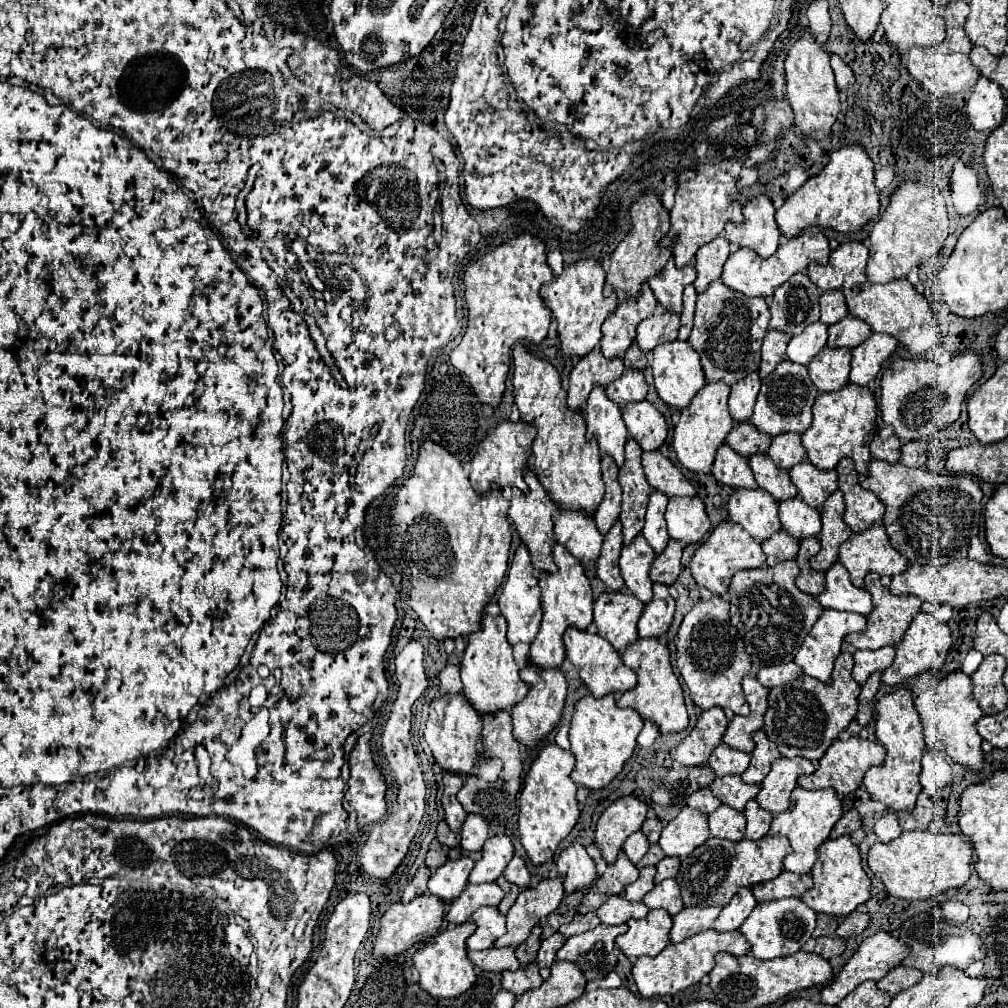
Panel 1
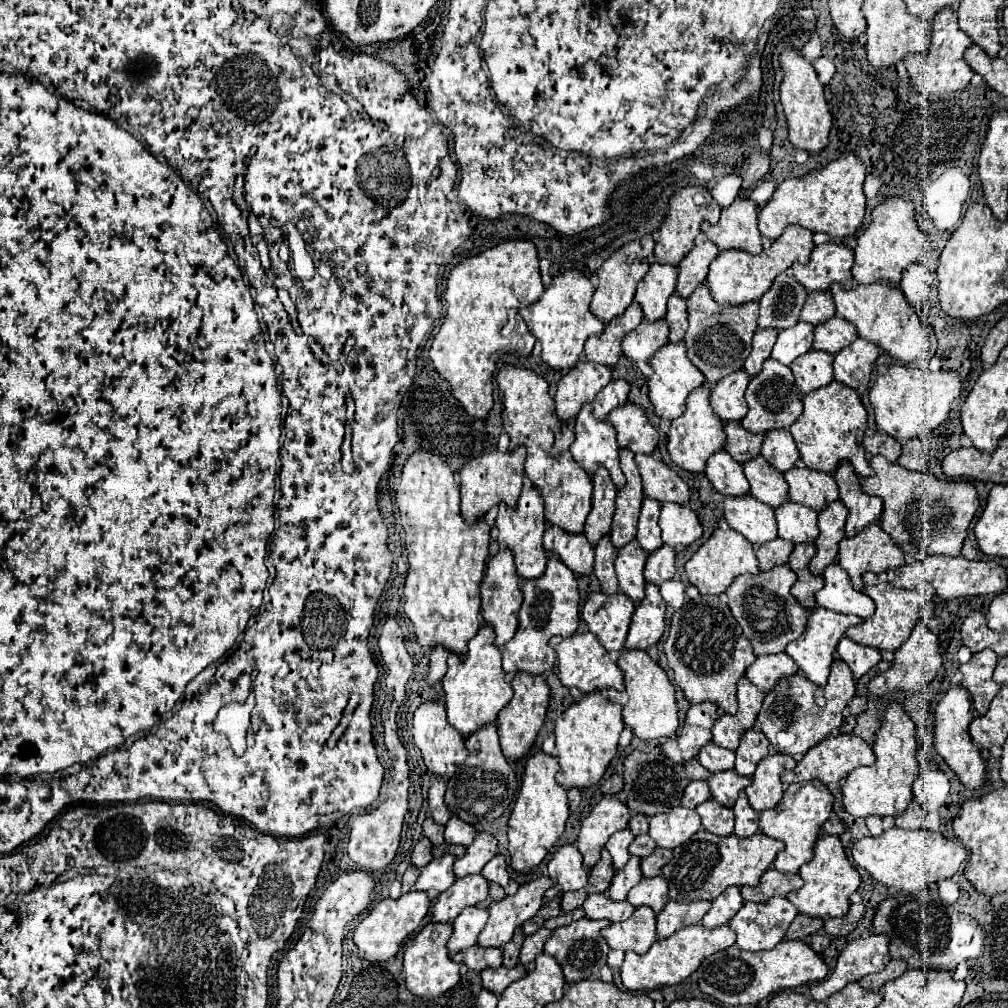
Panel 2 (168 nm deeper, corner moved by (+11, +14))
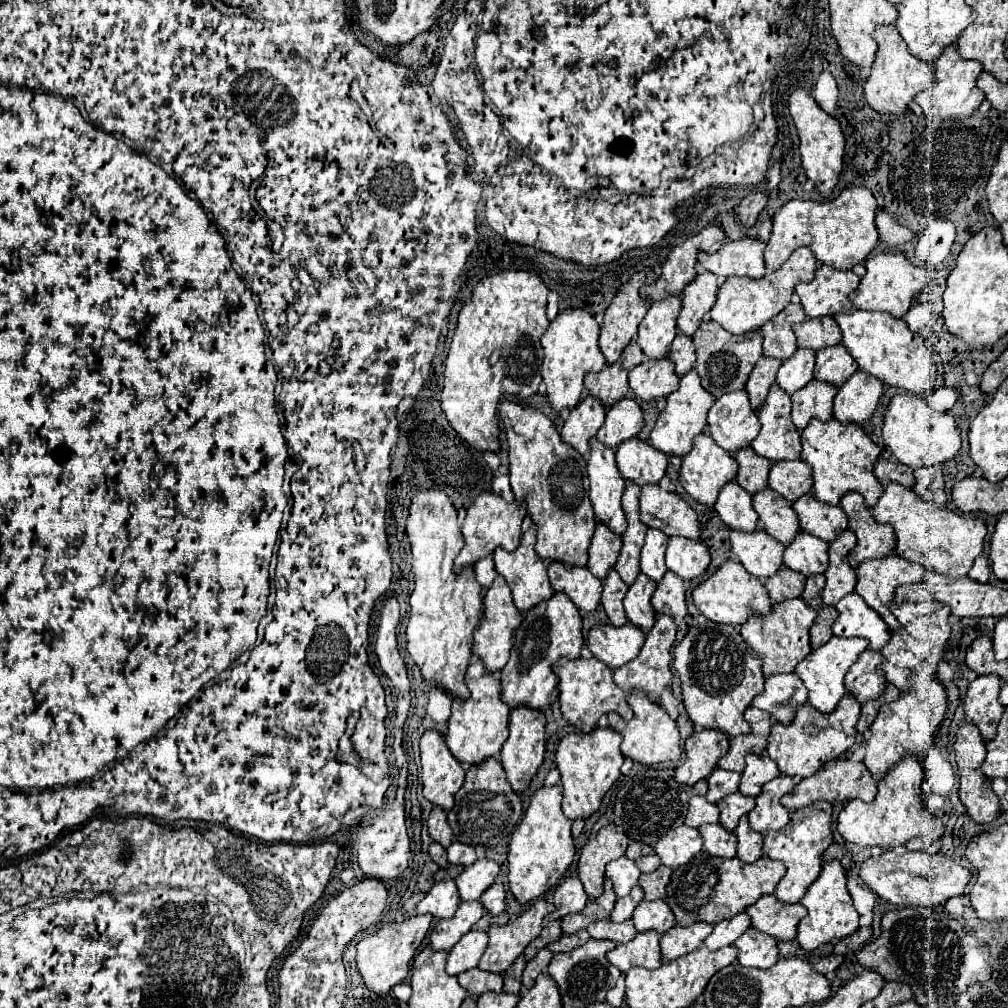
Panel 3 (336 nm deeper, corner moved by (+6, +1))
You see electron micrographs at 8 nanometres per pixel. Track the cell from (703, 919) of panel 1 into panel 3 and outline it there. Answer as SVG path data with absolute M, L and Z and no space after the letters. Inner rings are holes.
M693 923L689 927L675 925L671 931L667 931L661 937L663 959L673 961L673 959L683 957L685 953L699 949L711 931L713 931L713 925L709 923Z

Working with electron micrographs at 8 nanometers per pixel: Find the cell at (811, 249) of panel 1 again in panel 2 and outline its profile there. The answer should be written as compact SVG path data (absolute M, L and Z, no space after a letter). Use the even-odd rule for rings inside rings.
M798 224L786 226L784 234L770 244L770 248L762 250L758 256L746 252L746 250L722 250L710 264L708 272L708 286L720 304L744 304L750 300L758 300L766 288L770 288L774 276L790 268L794 262L806 264L810 260L814 242L812 242L812 232L806 228L800 228Z

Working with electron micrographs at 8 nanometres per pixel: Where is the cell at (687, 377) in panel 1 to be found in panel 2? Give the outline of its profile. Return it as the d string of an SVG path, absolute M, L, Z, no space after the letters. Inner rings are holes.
M682 340L680 342L668 342L662 348L658 348L658 352L654 352L654 356L650 358L650 366L652 366L654 374L648 378L648 390L650 390L650 402L654 404L654 412L660 418L672 420L674 416L680 416L684 412L684 402L686 402L688 392L702 386L704 376L688 360Z

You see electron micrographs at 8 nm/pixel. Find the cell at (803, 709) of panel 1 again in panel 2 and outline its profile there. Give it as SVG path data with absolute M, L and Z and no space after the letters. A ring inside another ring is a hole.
M840 658L834 660L826 686L818 686L806 680L806 676L800 676L800 672L784 676L766 694L756 724L770 740L774 752L788 752L790 756L800 758L804 756L804 752L822 742L826 736L830 736L834 728L842 724L844 708L854 698L854 690L856 690L854 676L848 664L842 662Z

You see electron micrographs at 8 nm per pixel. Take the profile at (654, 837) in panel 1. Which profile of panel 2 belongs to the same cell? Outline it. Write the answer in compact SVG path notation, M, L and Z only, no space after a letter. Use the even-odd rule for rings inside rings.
M636 814L632 820L630 820L630 830L634 836L640 836L640 834L648 834L648 816L644 814Z

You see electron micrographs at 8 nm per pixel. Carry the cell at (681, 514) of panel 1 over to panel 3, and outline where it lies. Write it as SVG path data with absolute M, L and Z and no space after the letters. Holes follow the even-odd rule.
M671 537L665 561L669 571L673 571L685 581L693 581L707 571L711 557L703 541L687 541L685 537Z

